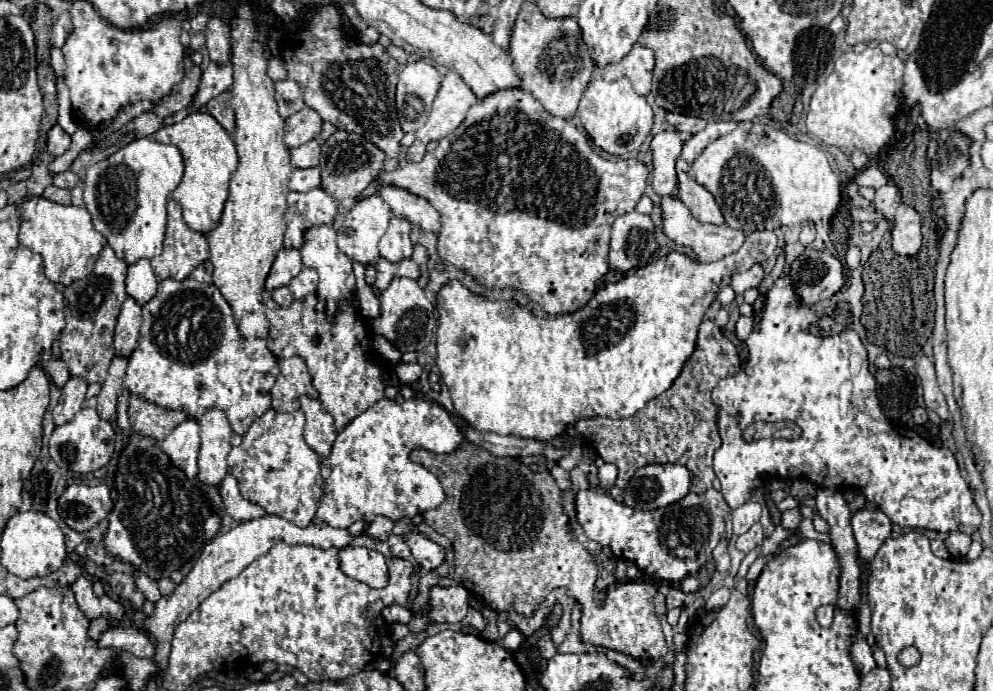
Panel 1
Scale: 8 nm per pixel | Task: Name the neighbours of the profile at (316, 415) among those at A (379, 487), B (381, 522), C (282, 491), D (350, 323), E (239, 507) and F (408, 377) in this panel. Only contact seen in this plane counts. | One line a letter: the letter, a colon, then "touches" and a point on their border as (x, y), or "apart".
A: touches (331, 447)
B: apart
C: touches (304, 438)
D: touches (328, 413)
E: apart
F: apart

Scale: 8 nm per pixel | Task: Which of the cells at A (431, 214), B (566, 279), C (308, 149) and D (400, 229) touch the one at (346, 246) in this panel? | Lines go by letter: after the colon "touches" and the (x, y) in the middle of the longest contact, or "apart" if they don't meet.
A: touches (386, 203)
B: touches (369, 195)
C: apart
D: touches (385, 229)

